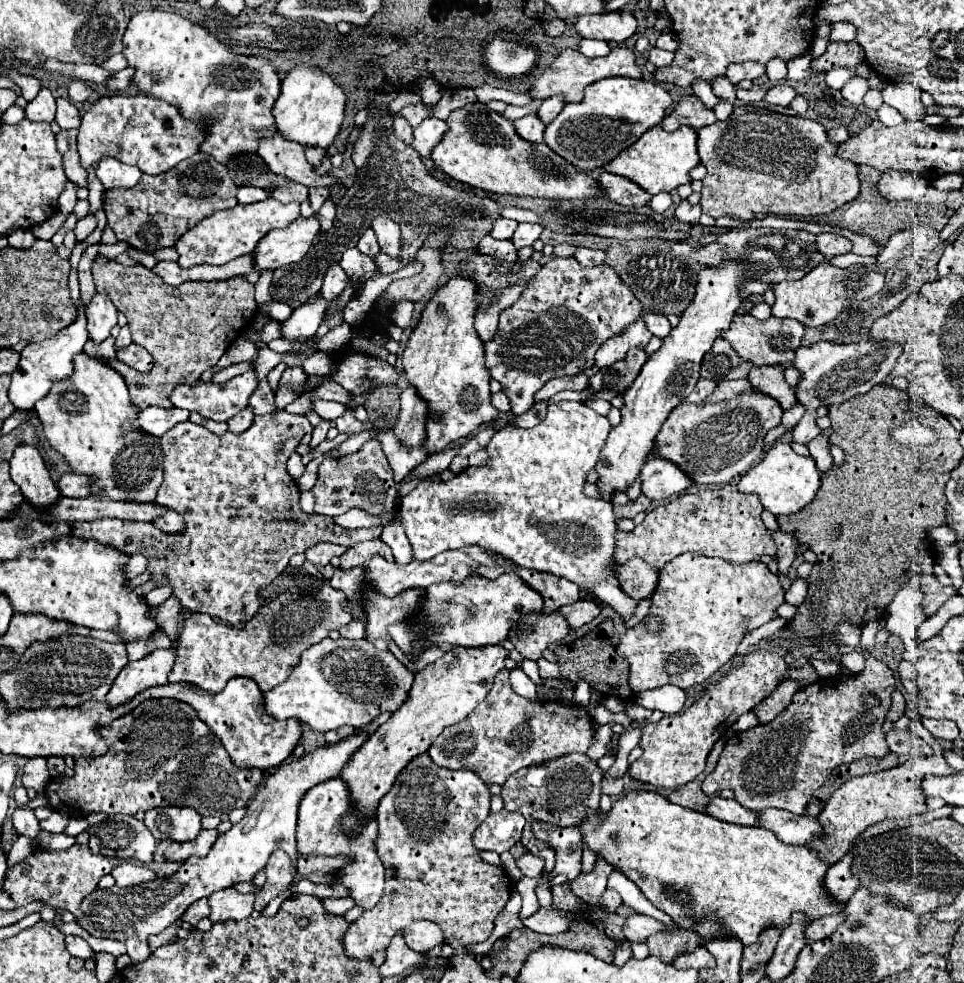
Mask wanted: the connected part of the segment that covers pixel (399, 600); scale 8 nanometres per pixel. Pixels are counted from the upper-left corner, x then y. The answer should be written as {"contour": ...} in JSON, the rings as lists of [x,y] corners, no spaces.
{"contour":[[[367,589],[367,593],[363,593],[363,609],[367,613],[369,633],[367,639],[377,649],[387,649],[387,641],[391,641],[391,637],[387,635],[387,627],[407,617],[413,617],[419,609],[419,601],[423,601],[421,589],[407,589],[393,599],[387,599]]]}

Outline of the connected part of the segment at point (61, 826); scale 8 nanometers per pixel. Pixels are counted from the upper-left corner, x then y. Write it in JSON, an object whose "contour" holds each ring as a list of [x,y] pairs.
{"contour":[[[53,813],[49,819],[45,821],[39,821],[41,823],[41,829],[43,831],[49,831],[49,833],[63,833],[67,823],[69,823],[69,817],[63,817],[61,813]]]}

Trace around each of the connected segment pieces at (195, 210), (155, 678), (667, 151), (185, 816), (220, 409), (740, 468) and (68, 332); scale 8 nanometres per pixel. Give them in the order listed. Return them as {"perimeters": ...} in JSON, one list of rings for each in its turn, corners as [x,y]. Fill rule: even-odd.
{"perimeters":[[[[199,151],[167,173],[157,177],[143,175],[133,189],[107,191],[103,211],[107,215],[107,225],[115,231],[119,241],[129,243],[143,253],[153,253],[157,249],[173,247],[187,229],[215,211],[233,209],[237,205],[235,193],[237,185],[231,181],[227,167]]],[[[157,649],[149,657],[129,661],[113,681],[105,703],[109,707],[117,707],[131,701],[135,695],[149,687],[167,685],[167,675],[173,669],[175,657],[175,649]]],[[[653,127],[647,133],[641,135],[637,143],[633,143],[629,149],[619,153],[613,161],[603,165],[607,173],[615,173],[621,177],[627,177],[629,181],[635,181],[641,189],[645,189],[649,195],[657,195],[661,191],[673,191],[683,183],[691,183],[689,171],[699,165],[697,155],[697,131],[689,127],[679,127],[673,133],[667,133],[663,127]]],[[[155,807],[155,809],[145,811],[143,823],[147,825],[147,829],[151,831],[153,837],[157,837],[157,839],[169,837],[171,841],[179,841],[179,843],[193,841],[197,837],[197,833],[201,831],[201,815],[191,807]]],[[[247,371],[227,381],[225,385],[215,385],[209,381],[197,381],[193,387],[179,385],[171,393],[171,401],[175,407],[187,407],[189,403],[189,411],[195,411],[205,419],[229,421],[233,415],[247,407],[247,401],[255,387],[255,371]]],[[[755,389],[755,393],[743,393],[743,397],[735,397],[735,401],[723,401],[723,405],[693,405],[693,403],[681,403],[677,405],[669,417],[667,417],[667,437],[655,437],[655,455],[661,459],[667,459],[685,473],[691,475],[693,485],[719,485],[729,483],[733,477],[745,473],[753,463],[761,459],[763,453],[763,437],[781,423],[783,409],[777,405],[777,401],[761,391]]],[[[79,307],[79,317],[75,323],[71,323],[69,327],[61,329],[57,335],[39,341],[39,343],[29,343],[23,351],[21,351],[21,361],[13,373],[13,381],[9,387],[9,399],[17,409],[33,409],[33,405],[43,399],[51,385],[55,381],[67,379],[73,373],[73,357],[77,353],[83,353],[83,345],[87,343],[87,321],[83,315],[83,307]]]]}

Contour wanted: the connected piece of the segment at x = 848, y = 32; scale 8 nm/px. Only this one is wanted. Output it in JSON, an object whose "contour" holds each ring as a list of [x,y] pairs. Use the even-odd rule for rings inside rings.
{"contour":[[[835,23],[831,27],[831,33],[829,33],[829,43],[833,43],[833,41],[853,41],[855,35],[857,35],[855,25],[851,25],[851,23]]]}

